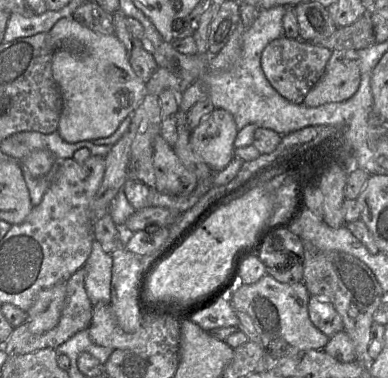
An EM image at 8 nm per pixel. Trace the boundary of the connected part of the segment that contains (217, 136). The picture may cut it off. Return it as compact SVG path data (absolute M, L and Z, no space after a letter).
M214 109L192 131L193 151L213 172L224 169L234 158L234 142L238 129L233 115L224 109Z

